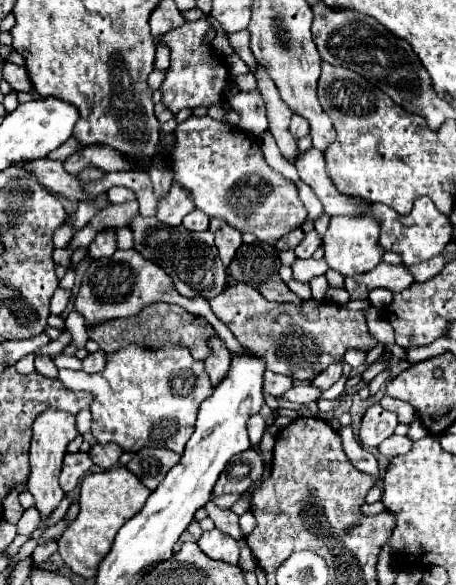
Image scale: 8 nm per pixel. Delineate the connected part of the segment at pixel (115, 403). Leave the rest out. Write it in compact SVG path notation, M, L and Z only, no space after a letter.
M135 344L107 356L103 372L87 374L83 370L59 370L61 382L69 390L85 390L95 396L91 406L91 434L97 444L117 442L127 452L141 448L165 448L183 454L191 430L195 430L195 414L203 398L213 390L203 362L191 358L183 346L165 346L163 350L145 350Z

